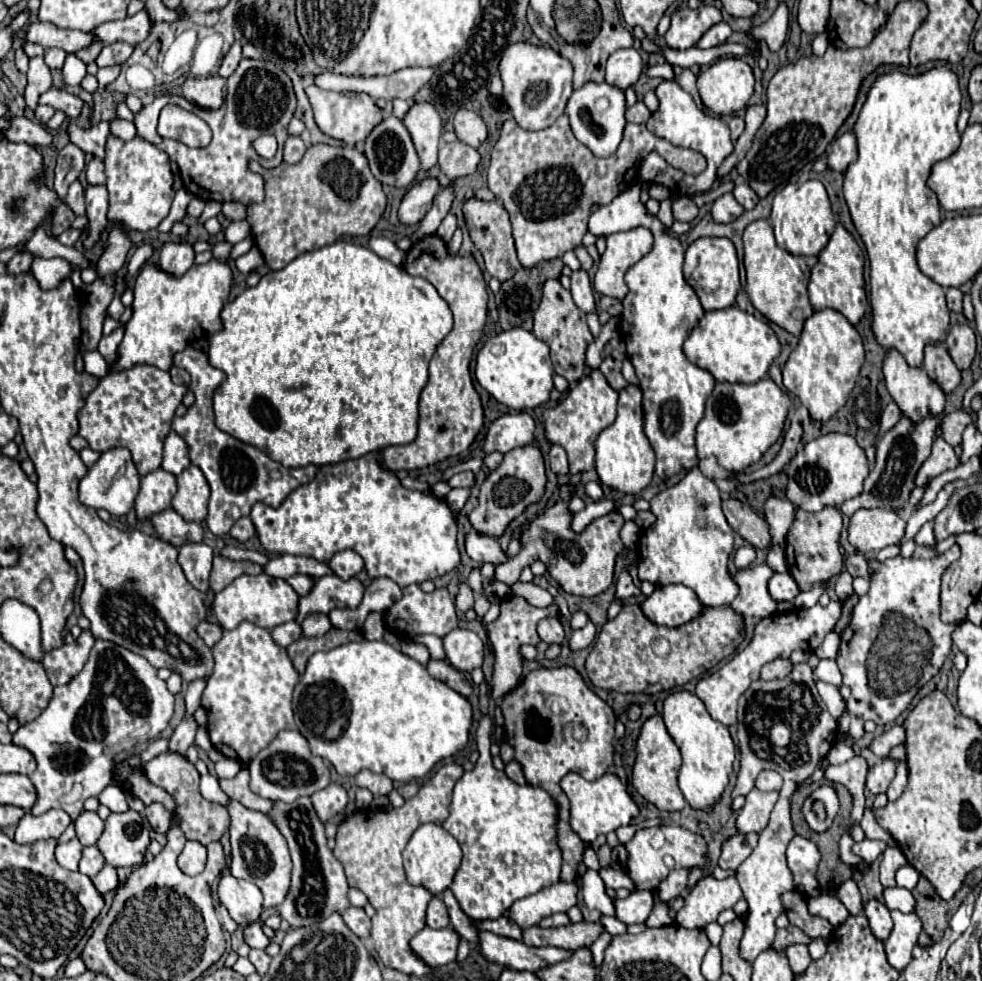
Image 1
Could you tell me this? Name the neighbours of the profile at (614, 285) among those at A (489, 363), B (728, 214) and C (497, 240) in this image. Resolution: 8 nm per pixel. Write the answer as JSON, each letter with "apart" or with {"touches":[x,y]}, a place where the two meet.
{"A":"apart","B":"apart","C":"apart"}

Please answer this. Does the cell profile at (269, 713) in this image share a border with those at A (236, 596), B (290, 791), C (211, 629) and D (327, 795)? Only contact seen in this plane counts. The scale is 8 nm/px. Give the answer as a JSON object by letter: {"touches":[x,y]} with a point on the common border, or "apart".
{"A":{"touches":[245,622]},"B":{"touches":[271,741]},"C":{"touches":[219,639]},"D":"apart"}

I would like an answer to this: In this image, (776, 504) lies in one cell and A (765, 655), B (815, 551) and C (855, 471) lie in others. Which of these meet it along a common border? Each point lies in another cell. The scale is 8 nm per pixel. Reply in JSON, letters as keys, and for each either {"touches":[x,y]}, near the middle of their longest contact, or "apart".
{"A":"apart","B":{"touches":[789,527]},"C":{"touches":[789,500]}}

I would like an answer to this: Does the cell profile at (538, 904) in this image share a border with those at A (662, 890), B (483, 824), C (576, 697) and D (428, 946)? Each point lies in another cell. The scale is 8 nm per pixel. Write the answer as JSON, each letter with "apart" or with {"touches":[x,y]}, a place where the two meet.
{"A":"apart","B":{"touches":[531,893]},"C":{"touches":[567,881]},"D":"apart"}

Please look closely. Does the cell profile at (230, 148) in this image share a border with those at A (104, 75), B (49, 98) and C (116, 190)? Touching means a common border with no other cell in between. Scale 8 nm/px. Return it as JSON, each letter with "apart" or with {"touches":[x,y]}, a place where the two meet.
{"A":"apart","B":"apart","C":{"touches":[154,145]}}

